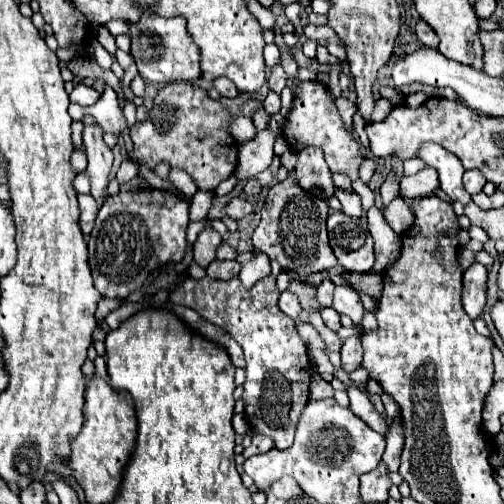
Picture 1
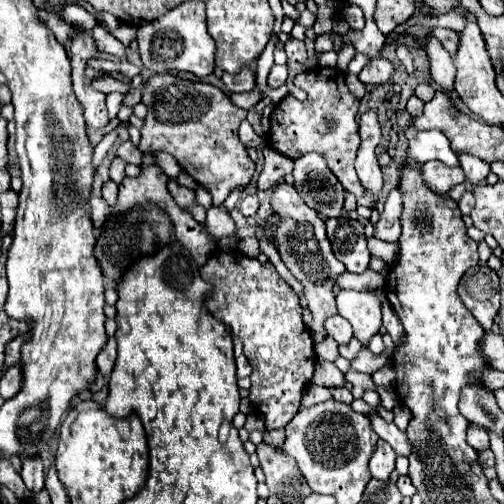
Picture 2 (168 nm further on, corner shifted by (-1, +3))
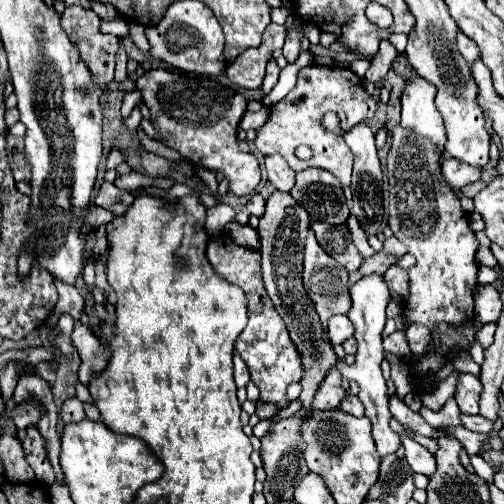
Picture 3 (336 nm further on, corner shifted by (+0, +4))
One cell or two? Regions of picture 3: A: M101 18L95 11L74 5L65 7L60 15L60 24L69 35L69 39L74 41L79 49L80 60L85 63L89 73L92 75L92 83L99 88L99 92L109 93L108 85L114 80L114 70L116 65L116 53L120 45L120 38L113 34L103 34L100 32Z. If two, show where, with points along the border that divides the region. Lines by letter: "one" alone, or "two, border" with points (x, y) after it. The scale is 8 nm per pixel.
A: one

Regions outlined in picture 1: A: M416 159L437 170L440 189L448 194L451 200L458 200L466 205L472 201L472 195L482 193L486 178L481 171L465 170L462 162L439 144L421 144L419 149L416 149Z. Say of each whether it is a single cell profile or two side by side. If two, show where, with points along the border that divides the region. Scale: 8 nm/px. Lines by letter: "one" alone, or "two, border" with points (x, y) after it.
A: two, border (466, 170), (461, 180), (463, 187), (471, 195)

